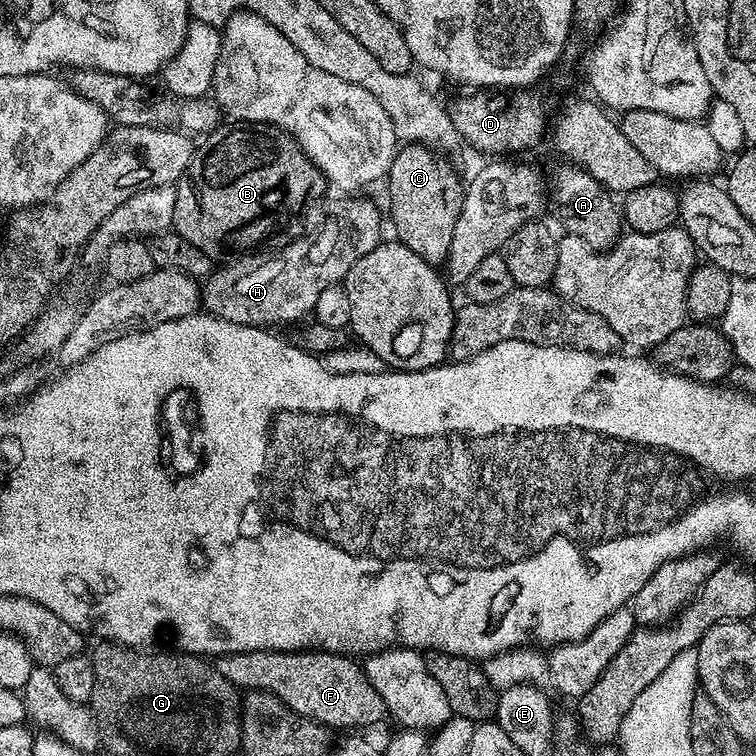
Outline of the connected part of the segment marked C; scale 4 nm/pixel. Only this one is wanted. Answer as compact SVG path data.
M405 143L397 147L386 177L388 212L392 215L395 239L433 266L443 265L448 259L454 222L458 222L466 187L465 181L460 181L455 170L440 156L443 155L427 144Z

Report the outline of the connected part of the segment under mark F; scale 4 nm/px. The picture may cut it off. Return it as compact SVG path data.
M305 650L303 652L235 652L229 656L217 659L215 661L216 668L223 676L236 685L240 690L259 690L261 692L273 692L283 704L290 710L294 710L298 714L302 714L306 718L316 720L320 724L325 724L330 730L337 730L336 728L348 728L344 730L352 730L355 724L376 724L380 719L386 716L385 707L382 698L379 696L377 690L371 685L364 674L364 669L351 656L342 656L338 652L317 652L315 650Z

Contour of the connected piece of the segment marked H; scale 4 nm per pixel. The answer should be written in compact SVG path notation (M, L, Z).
M340 198L344 200L325 199L322 204L324 208L324 217L317 222L316 228L309 230L305 236L300 236L297 240L289 242L285 248L280 248L277 252L272 252L269 256L264 256L261 260L252 260L249 264L232 264L229 268L217 267L212 275L207 277L202 284L202 308L209 316L220 316L226 322L238 322L245 324L251 328L268 328L269 326L276 326L272 324L292 324L295 320L300 320L304 315L311 313L316 307L319 296L322 295L322 290L326 290L330 286L340 284L344 276L350 270L350 266L354 266L354 262L358 262L358 258L366 258L366 254L370 254L370 250L374 250L382 243L382 236L380 236L380 212L376 209L376 204L372 200L352 200L356 198Z

